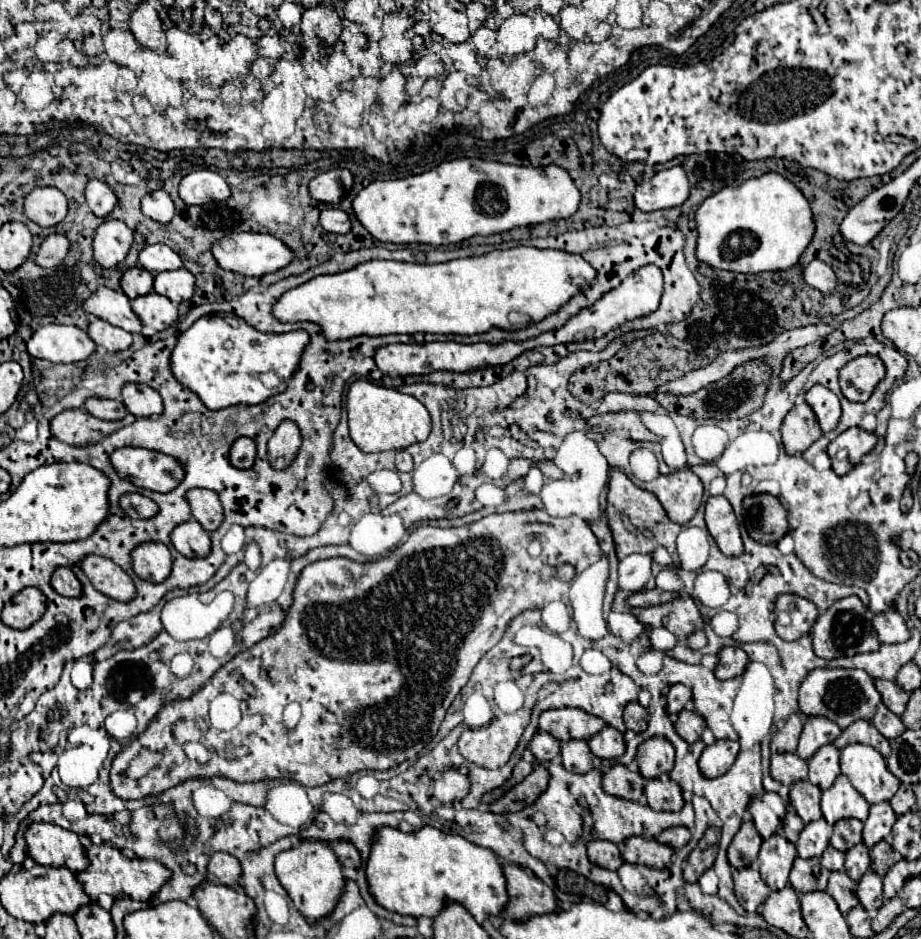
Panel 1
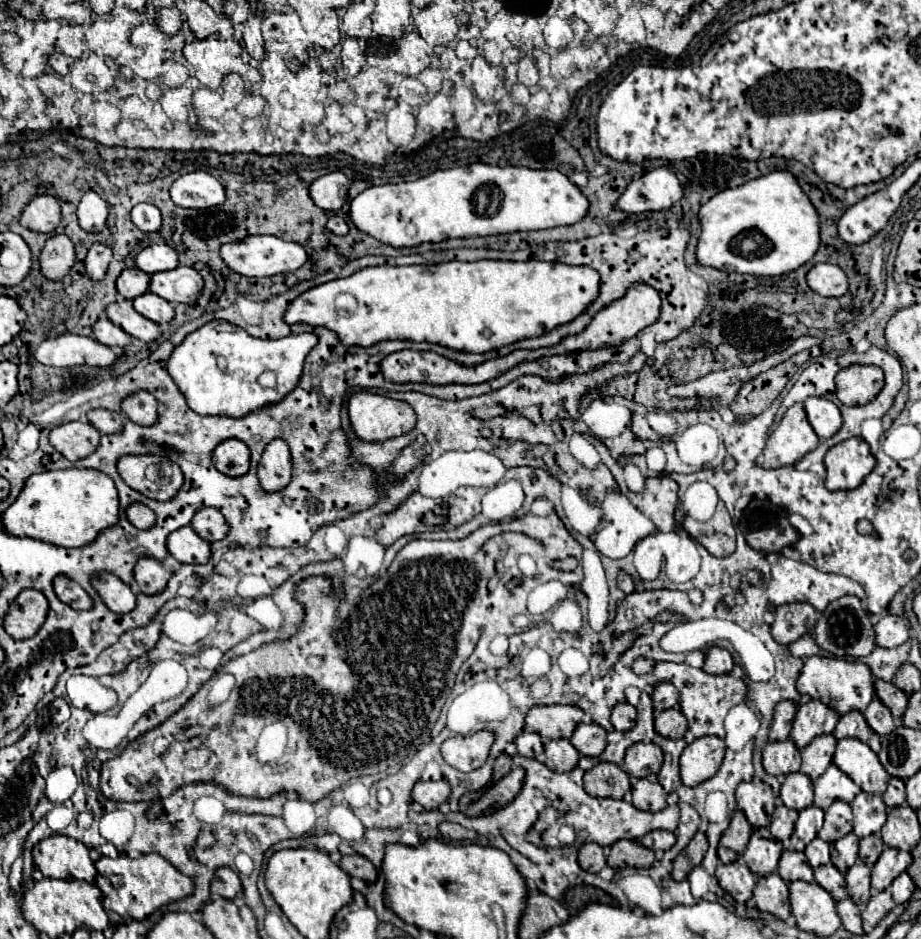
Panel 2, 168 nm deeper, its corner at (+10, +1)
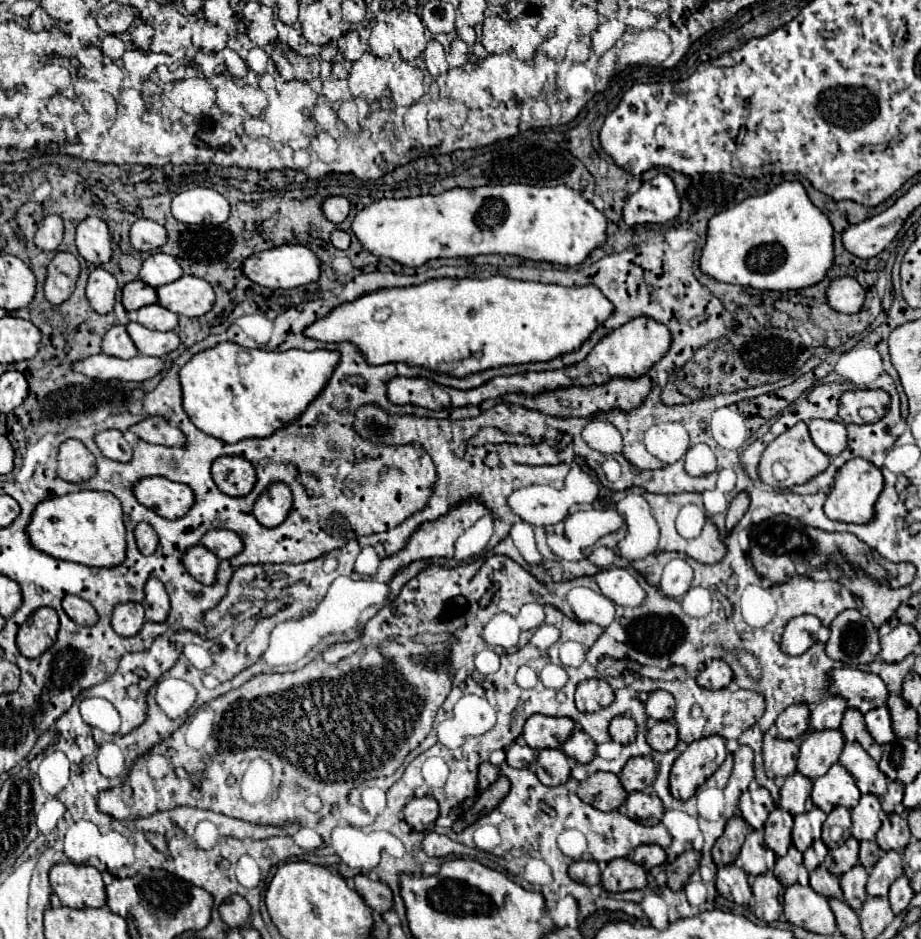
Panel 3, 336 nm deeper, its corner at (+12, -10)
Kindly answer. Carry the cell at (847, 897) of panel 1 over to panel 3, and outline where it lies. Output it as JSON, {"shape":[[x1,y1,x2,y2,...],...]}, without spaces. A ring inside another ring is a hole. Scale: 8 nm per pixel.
{"shape":[[820,865,814,873,810,873,810,887,828,899,842,899,844,897,842,889,840,889,840,879,836,875,828,873,824,865]]}

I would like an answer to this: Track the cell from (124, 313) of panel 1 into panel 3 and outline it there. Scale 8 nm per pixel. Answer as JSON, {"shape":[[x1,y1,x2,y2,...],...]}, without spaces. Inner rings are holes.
{"shape":[[128,323,126,325,126,331,128,331,128,335,132,337,136,349,142,355,164,357,170,351,174,351,178,347,178,343,180,343,176,331,166,331,166,333,152,331,152,329,142,327,140,323]]}

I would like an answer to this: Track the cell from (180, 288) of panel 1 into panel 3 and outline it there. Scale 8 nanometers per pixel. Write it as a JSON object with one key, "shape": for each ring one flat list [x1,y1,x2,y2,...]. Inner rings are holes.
{"shape":[[182,275,180,279,158,287,156,293,158,293,158,305,176,315,186,317,200,317,208,313,214,303,212,285,192,275]]}

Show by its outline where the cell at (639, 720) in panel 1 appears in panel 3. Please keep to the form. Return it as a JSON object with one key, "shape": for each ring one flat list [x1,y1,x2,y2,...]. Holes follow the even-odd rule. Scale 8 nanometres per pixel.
{"shape":[[620,715,620,717,614,717,612,723,610,723,610,737,616,741,616,743,632,743,636,739,636,723,634,719,626,717,626,715]]}

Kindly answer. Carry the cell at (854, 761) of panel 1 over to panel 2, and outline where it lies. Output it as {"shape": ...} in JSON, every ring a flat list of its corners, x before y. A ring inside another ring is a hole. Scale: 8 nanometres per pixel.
{"shape":[[844,738,838,740,834,764,848,774,862,790,884,794,890,774,880,764,878,756,868,748,868,744,856,740,856,738]]}

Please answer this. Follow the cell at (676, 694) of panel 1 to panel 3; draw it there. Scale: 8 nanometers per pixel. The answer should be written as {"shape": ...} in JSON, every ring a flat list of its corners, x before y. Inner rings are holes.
{"shape":[[652,691,646,701,648,717,656,721,668,721,674,717,674,697,668,691]]}

